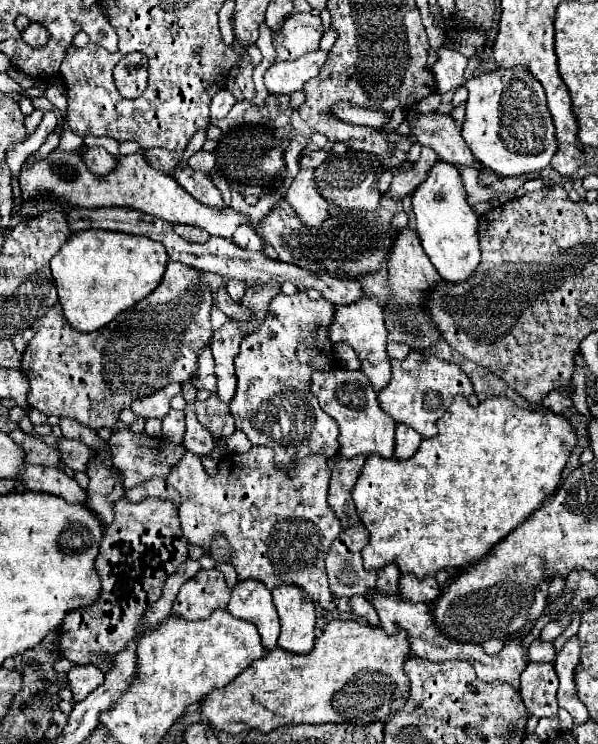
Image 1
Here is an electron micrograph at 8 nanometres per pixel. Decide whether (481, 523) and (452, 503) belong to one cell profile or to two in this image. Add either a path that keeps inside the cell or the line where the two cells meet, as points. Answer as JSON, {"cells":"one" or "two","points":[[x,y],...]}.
{"cells":"one","points":[[481,521]]}

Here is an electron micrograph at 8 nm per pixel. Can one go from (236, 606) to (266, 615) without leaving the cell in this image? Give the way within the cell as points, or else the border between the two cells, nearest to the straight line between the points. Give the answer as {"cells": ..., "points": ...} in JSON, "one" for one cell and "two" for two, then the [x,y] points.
{"cells":"one","points":[[251,610]]}

